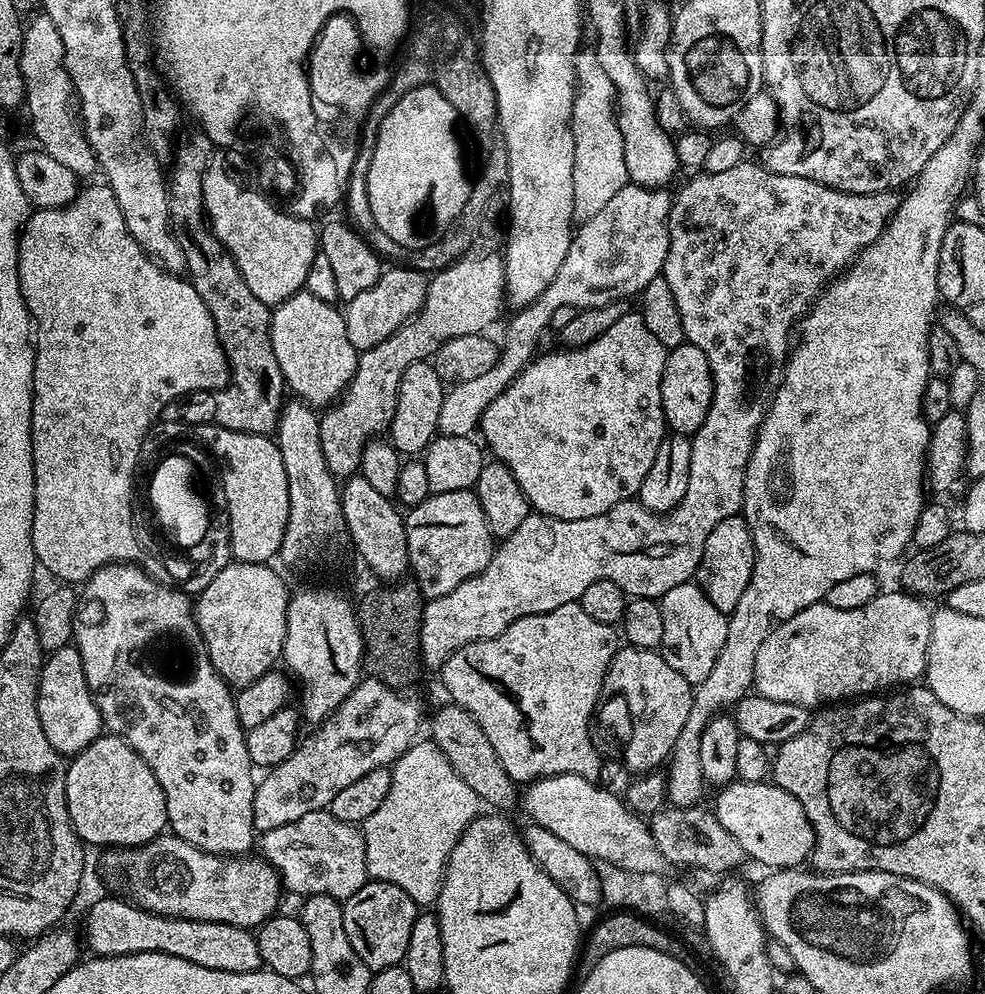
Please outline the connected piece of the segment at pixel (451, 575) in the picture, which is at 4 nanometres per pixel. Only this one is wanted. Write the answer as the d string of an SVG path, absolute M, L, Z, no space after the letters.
M473 489L433 492L422 503L411 505L403 519L410 576L428 600L450 594L454 586L462 586L466 578L490 566L494 537Z

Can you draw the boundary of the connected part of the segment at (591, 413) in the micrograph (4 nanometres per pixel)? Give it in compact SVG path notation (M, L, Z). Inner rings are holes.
M629 310L625 316L618 318L618 322L614 322L614 326L610 326L610 330L606 330L606 334L602 334L597 340L591 340L589 344L568 346L563 350L565 352L548 352L545 356L540 354L533 358L512 379L510 386L506 386L506 390L498 394L498 398L494 398L490 406L486 406L478 432L479 435L484 435L483 443L487 445L490 452L492 447L492 452L496 455L493 457L504 464L510 470L510 474L514 474L518 486L522 486L522 494L526 494L529 505L539 515L553 516L563 520L594 518L598 514L606 514L606 510L618 506L618 502L633 499L639 493L646 474L650 474L650 466L654 466L654 454L658 454L658 446L666 435L662 410L662 370L668 352L662 346L662 342L658 342L658 338L654 338L654 334L646 330L646 322L636 310Z

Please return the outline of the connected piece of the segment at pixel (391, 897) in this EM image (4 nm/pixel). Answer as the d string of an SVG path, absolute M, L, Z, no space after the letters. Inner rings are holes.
M369 879L351 898L343 901L344 913L342 914L342 926L346 926L346 938L350 938L350 946L366 962L366 966L373 974L403 965L406 946L410 946L410 930L414 930L414 922L418 915L418 905L406 890L394 886L390 882Z

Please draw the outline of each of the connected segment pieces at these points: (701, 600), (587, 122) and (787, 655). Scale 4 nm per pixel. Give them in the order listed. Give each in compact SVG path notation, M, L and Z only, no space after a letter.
M689 582L682 586L674 586L674 590L666 590L666 594L659 597L662 610L662 642L659 654L671 668L678 670L682 678L693 686L710 678L710 670L714 670L714 662L726 643L726 626L728 616L700 588L699 584Z
M584 58L576 61L576 83L578 91L576 100L572 103L572 137L574 138L574 206L576 216L587 218L598 214L618 190L622 190L630 181L626 170L626 158L622 150L622 130L616 125L614 111L614 89L610 78L595 63L587 64Z
M884 590L866 602L866 606L858 606L858 610L838 610L826 602L806 606L806 610L782 622L770 638L758 646L758 658L754 658L755 691L766 698L774 698L774 702L794 702L794 706L816 710L833 702L867 698L919 681L916 679L925 675L928 666L932 625L932 612L924 604L927 603L923 599L903 590Z

